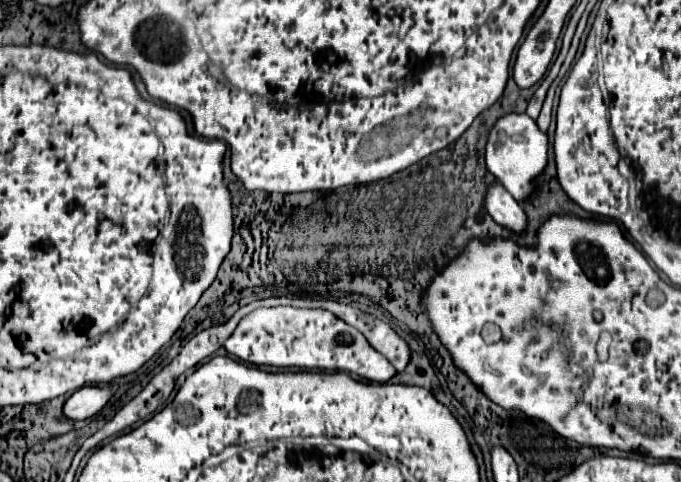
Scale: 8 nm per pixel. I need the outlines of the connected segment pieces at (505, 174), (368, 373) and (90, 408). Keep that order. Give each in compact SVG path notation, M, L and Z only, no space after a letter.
M517 112L505 114L489 130L487 146L485 146L485 162L487 162L487 170L509 190L509 194L517 202L523 202L533 192L531 180L537 174L541 174L547 164L547 134L543 134L537 128L535 120L529 118L527 114L517 114Z
M259 308L239 322L235 332L225 342L225 350L231 356L255 366L349 372L369 382L387 382L395 376L393 366L371 348L361 332L357 332L353 326L345 324L331 312L319 308Z
M83 386L71 394L71 398L63 406L63 414L71 420L85 420L93 418L103 406L111 400L113 392L101 386Z

